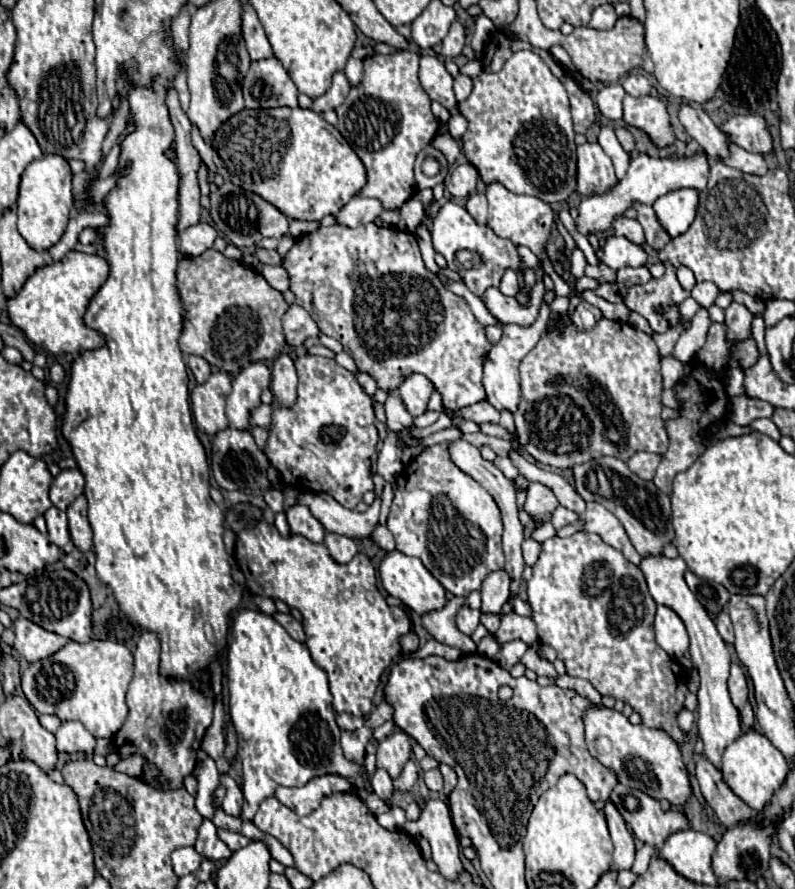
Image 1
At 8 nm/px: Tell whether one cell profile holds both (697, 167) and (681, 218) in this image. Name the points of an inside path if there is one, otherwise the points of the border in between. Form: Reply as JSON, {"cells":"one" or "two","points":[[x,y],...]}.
{"cells":"two","points":[[653,206],[653,203],[659,197],[664,197],[667,193],[671,193],[671,191],[693,188],[698,192]]}

